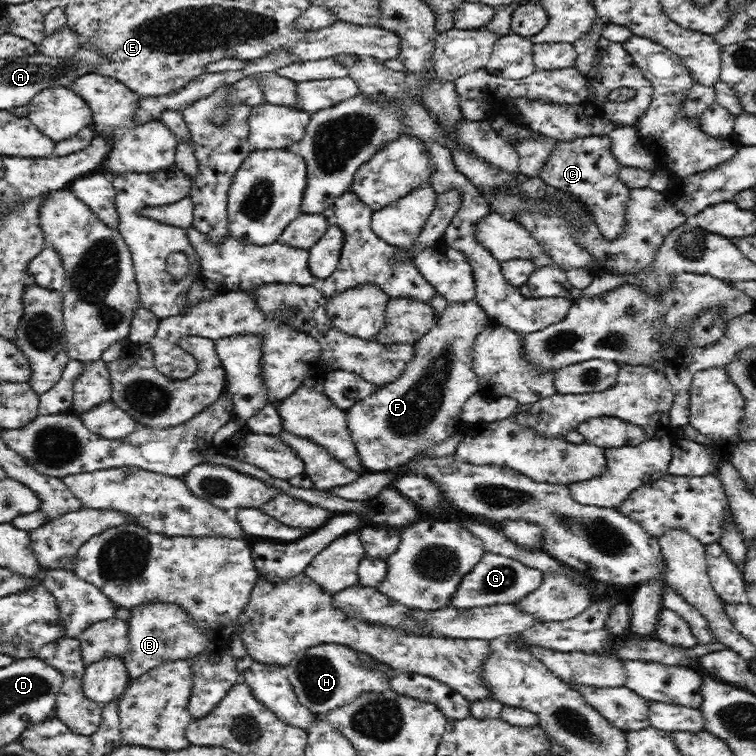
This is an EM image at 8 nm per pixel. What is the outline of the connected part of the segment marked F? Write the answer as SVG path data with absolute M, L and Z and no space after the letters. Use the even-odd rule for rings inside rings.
M476 297L470 300L447 301L446 308L435 314L434 326L411 345L412 357L406 361L398 378L380 387L372 396L358 400L352 406L345 408L351 440L364 471L377 473L397 469L400 465L405 465L418 457L434 442L442 442L452 433L461 431L457 421L461 406L473 392L479 390L478 376L473 370L473 349L482 332L493 324Z

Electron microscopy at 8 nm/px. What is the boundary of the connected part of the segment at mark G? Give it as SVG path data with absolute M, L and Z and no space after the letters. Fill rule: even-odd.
M485 552L476 568L469 575L464 576L461 588L454 597L453 604L458 608L484 607L493 604L511 604L517 600L529 596L542 587L545 574L514 560L494 552Z

